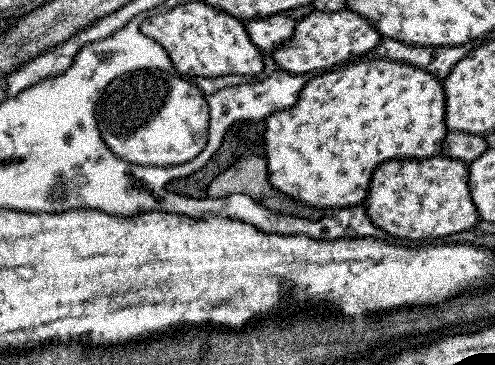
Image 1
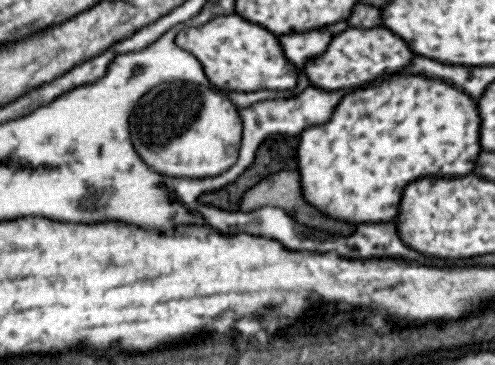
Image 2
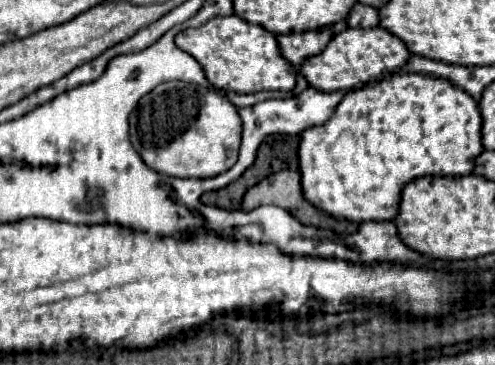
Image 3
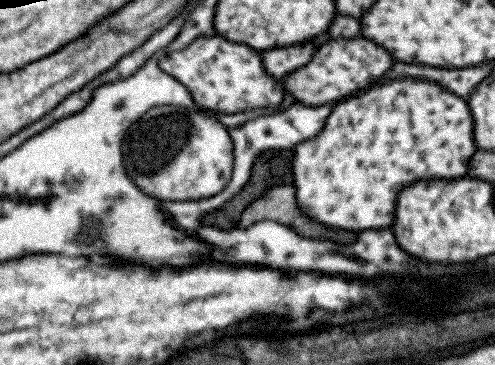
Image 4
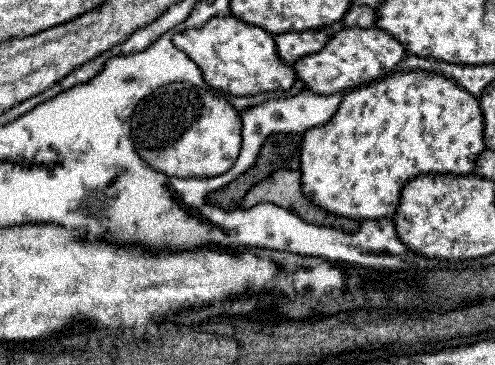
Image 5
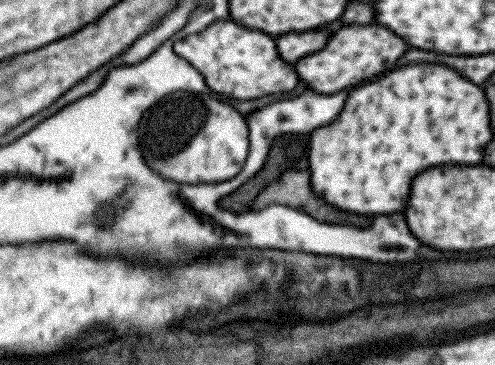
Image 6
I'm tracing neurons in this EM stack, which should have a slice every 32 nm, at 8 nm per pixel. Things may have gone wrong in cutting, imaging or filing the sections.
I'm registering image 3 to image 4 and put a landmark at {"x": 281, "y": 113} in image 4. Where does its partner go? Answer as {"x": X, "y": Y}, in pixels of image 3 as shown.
{"x": 292, "y": 98}

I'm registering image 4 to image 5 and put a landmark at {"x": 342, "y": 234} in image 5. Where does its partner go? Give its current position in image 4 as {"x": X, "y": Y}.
{"x": 341, "y": 245}

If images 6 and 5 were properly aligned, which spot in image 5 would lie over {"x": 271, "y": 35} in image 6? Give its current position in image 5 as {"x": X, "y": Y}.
{"x": 270, "y": 33}

